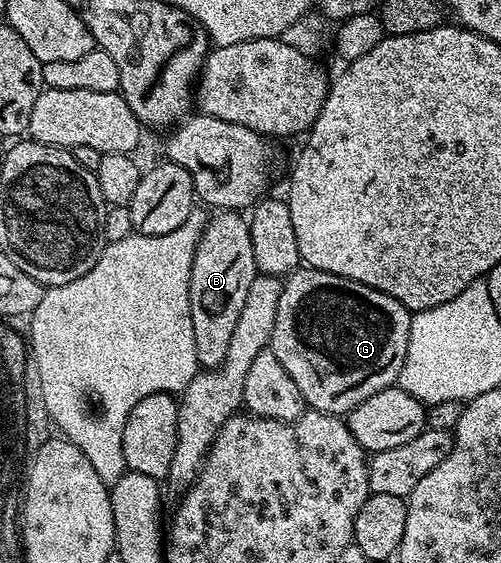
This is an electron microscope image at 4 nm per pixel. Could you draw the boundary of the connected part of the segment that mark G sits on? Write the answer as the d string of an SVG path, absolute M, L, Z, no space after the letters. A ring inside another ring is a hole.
M301 266L284 277L269 347L273 349L275 358L279 358L283 370L291 374L295 386L299 386L299 394L303 394L306 405L312 411L348 414L359 406L359 402L371 398L371 394L379 394L379 390L397 384L407 358L412 321L408 308L371 286L363 286L363 282Z

